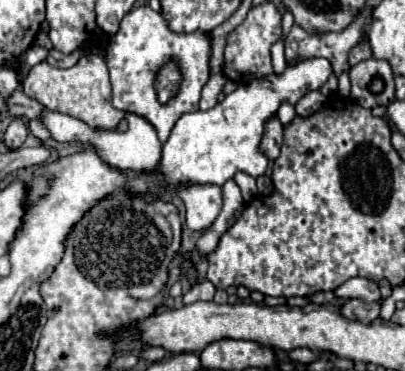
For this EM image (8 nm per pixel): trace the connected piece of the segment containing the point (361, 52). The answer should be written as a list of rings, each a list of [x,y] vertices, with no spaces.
[[[362,39],[360,45],[352,47],[352,51],[350,51],[350,55],[348,55],[348,61],[350,61],[350,65],[354,65],[354,63],[360,63],[362,59],[370,59],[370,57],[372,57],[372,49],[370,49],[368,41]]]

